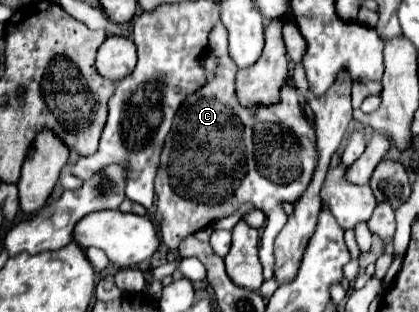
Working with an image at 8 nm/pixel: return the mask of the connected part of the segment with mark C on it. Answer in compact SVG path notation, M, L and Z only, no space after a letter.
M218 21L210 31L208 49L212 55L218 57L218 67L214 71L214 77L200 91L192 93L182 103L182 107L174 117L172 129L166 137L166 145L162 151L158 175L156 175L154 223L160 231L164 245L170 251L178 251L180 243L188 235L196 233L202 227L208 227L216 219L228 217L238 209L240 203L250 201L256 209L266 213L266 227L263 229L258 255L264 267L264 279L270 279L274 275L274 265L270 265L270 253L274 249L274 239L278 231L284 227L282 201L294 203L308 187L308 181L316 167L318 155L316 155L314 129L306 123L298 95L290 85L282 87L282 99L276 105L242 107L238 103L234 95L234 77L238 69L234 61L230 61L228 57L228 31L222 25L222 21Z

